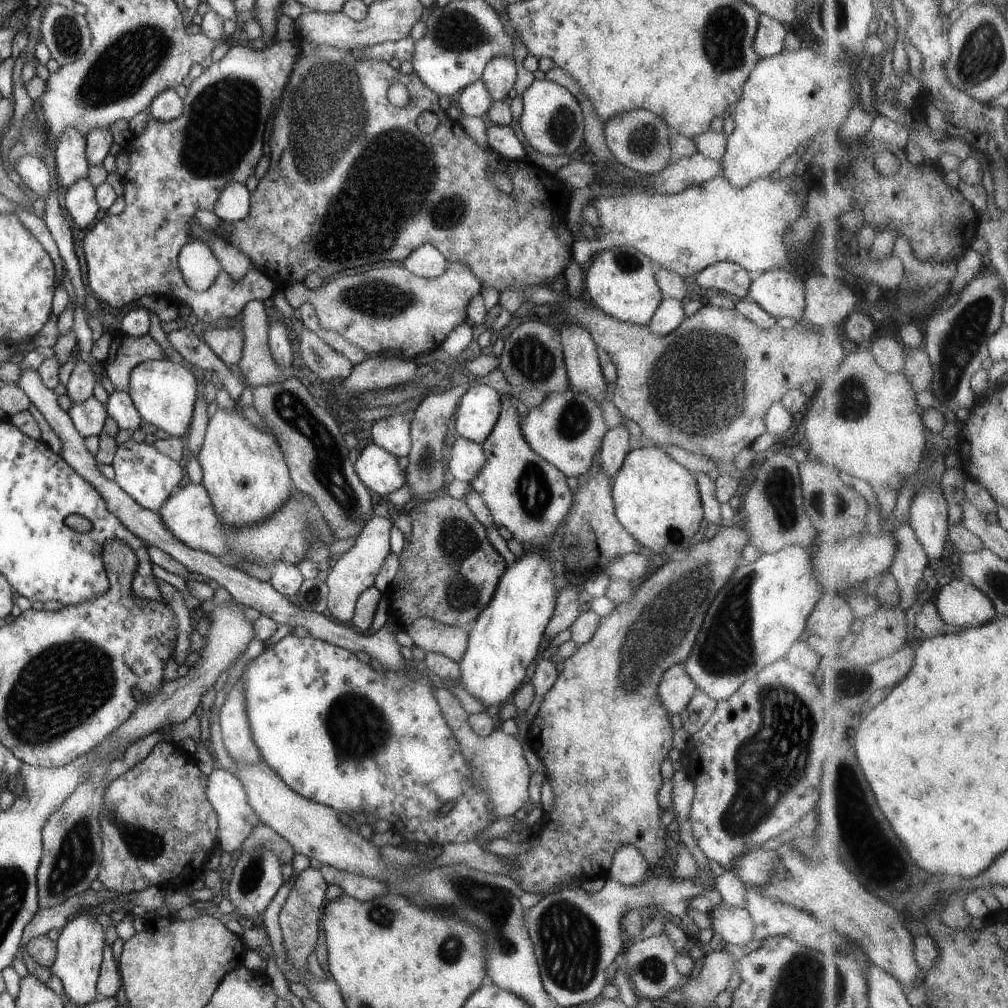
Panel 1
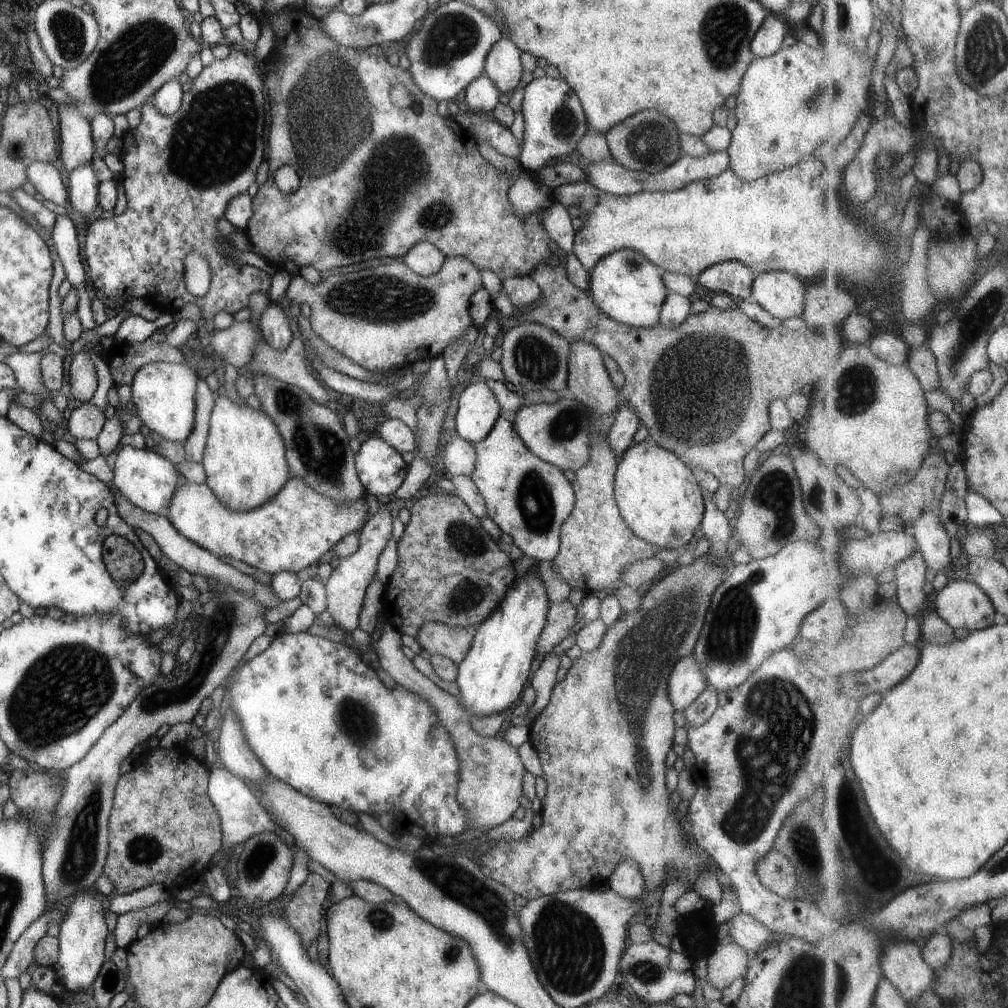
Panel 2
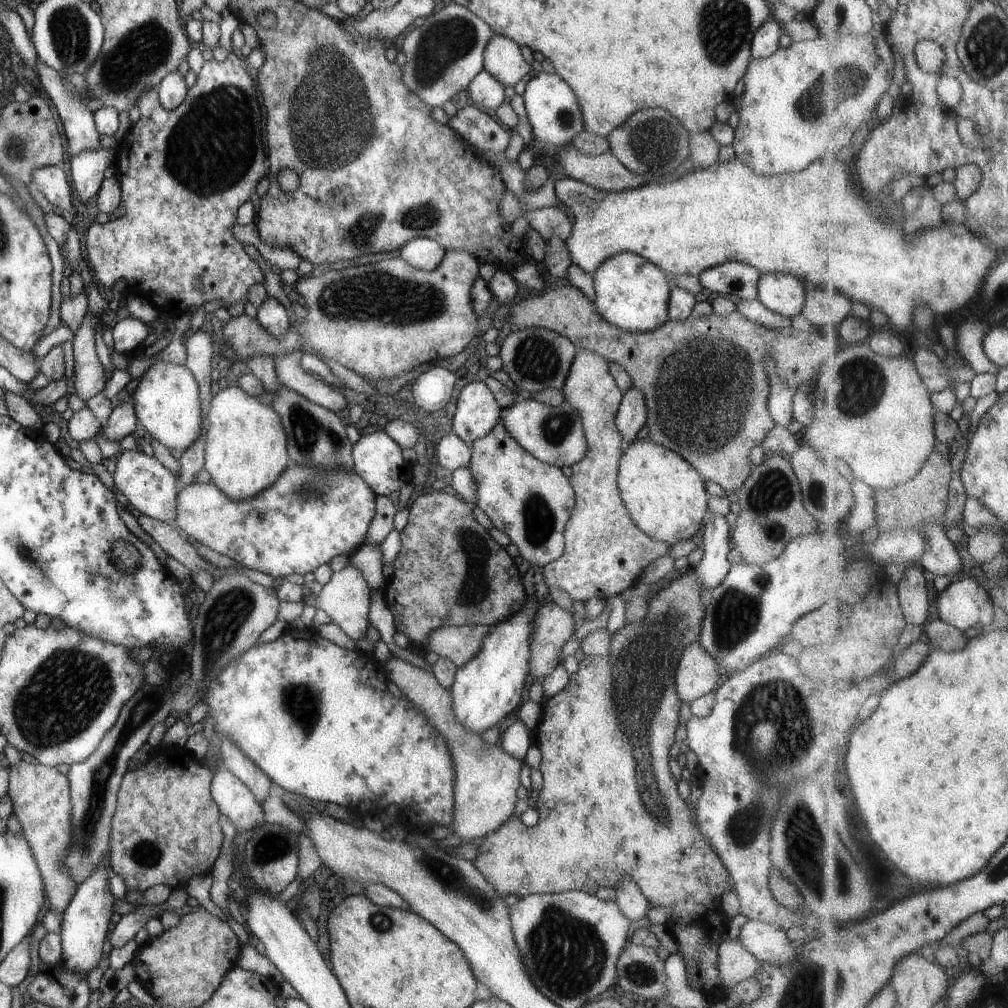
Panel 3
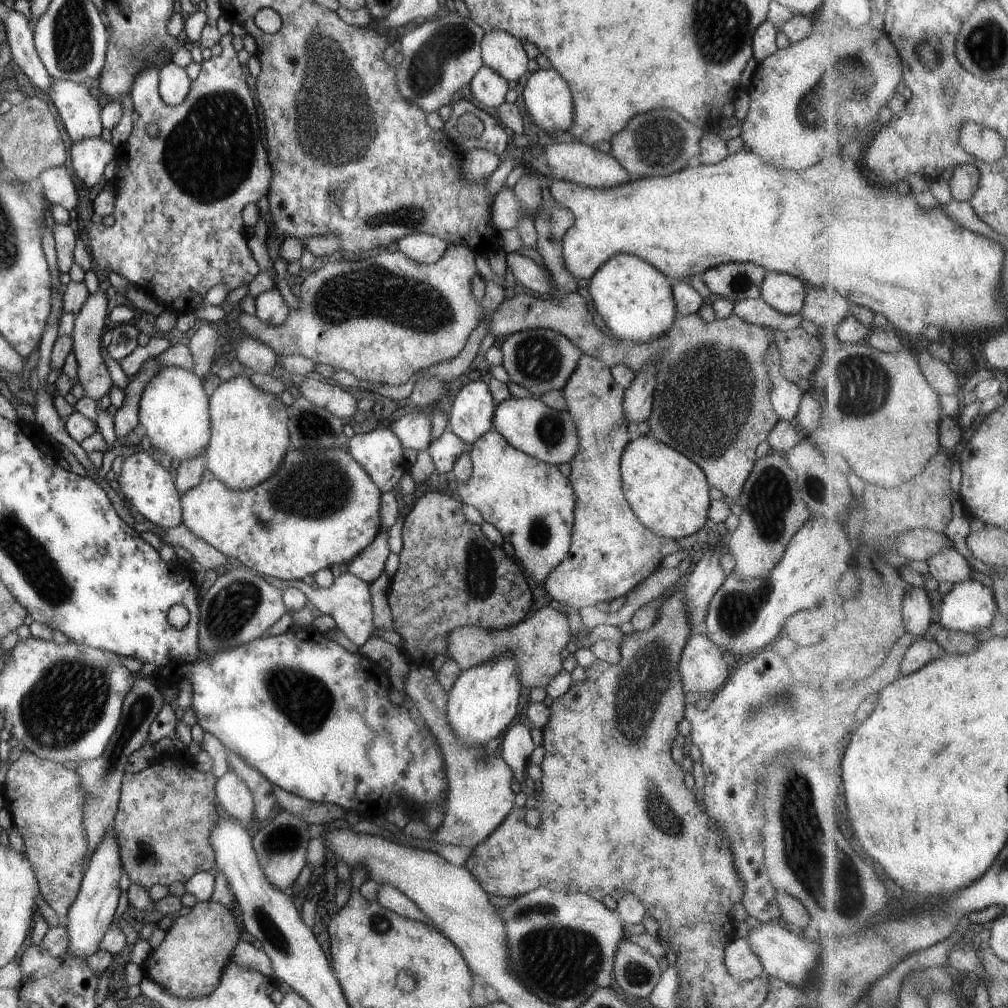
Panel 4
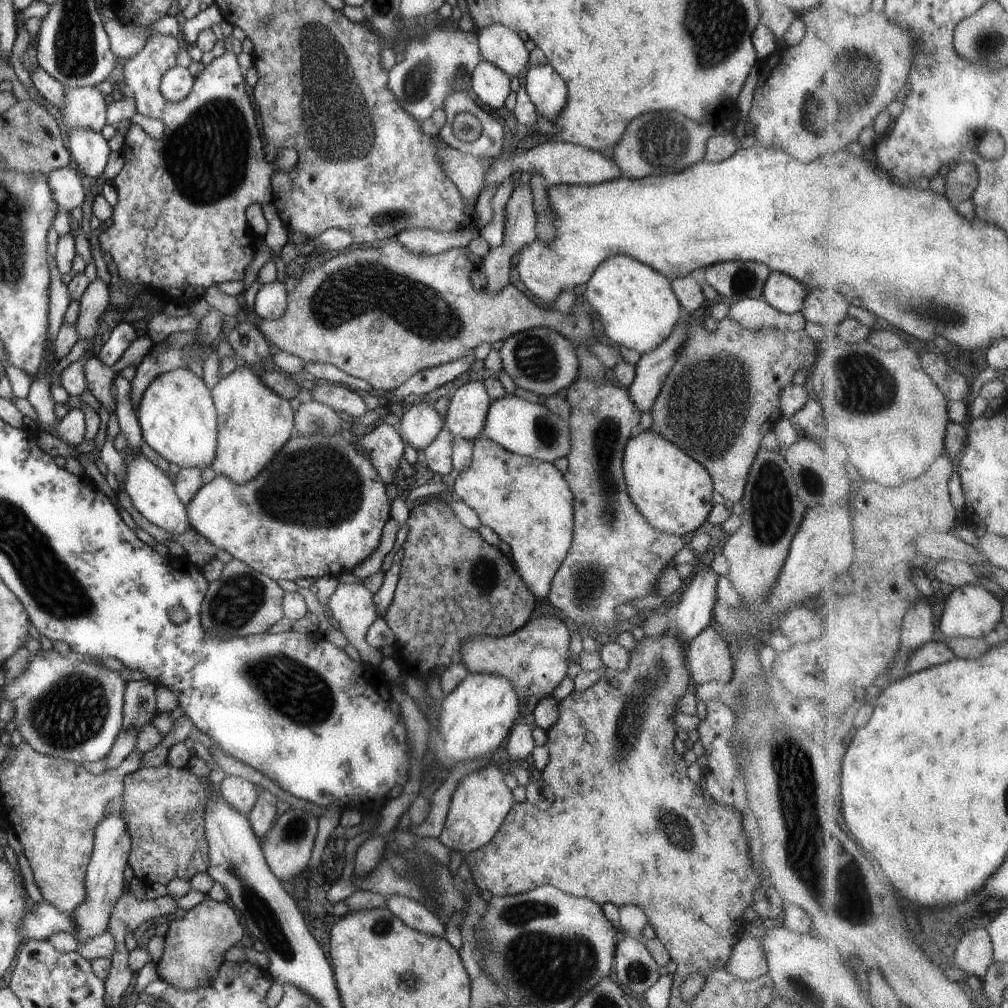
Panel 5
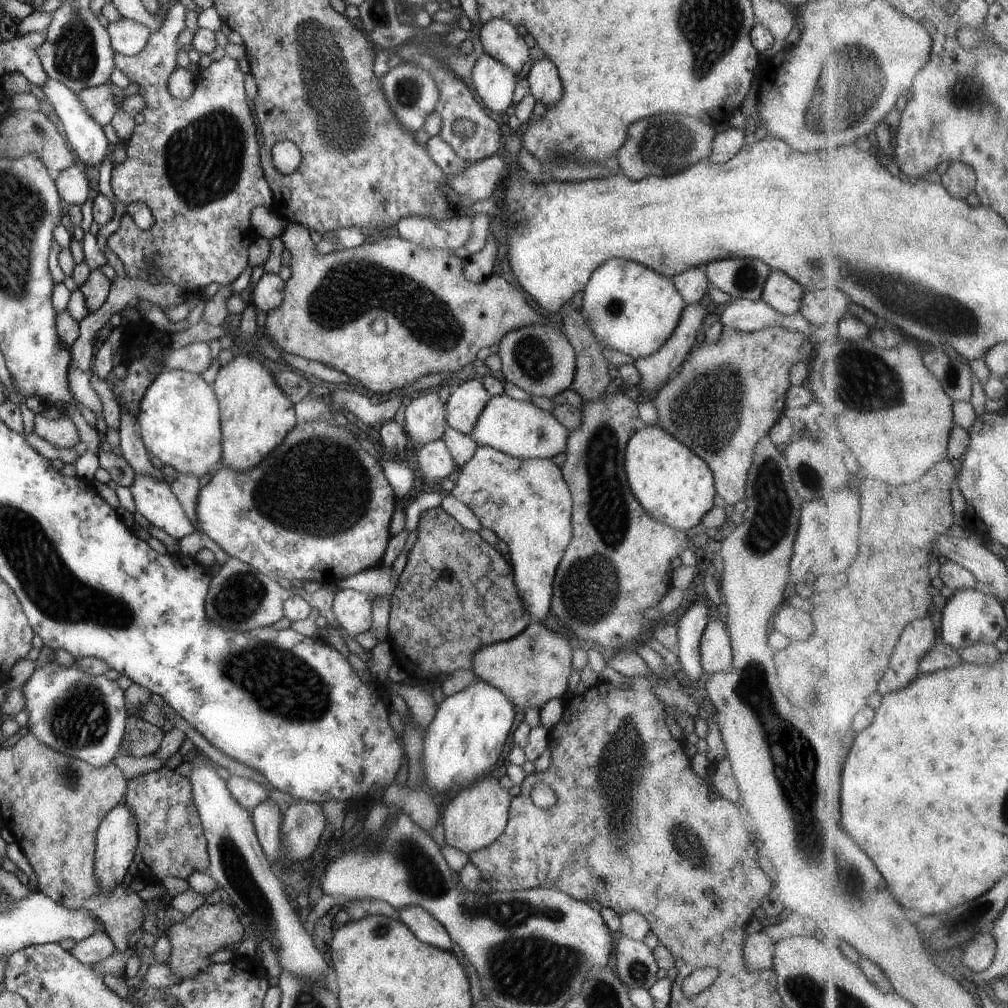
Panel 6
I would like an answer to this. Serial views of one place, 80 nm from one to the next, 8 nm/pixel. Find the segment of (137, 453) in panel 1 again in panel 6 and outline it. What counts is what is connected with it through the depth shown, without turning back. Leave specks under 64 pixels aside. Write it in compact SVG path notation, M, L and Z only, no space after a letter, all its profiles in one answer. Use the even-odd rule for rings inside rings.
M134 474L128 489L134 500L135 511L149 524L163 530L171 538L178 541L195 529L171 492L170 486L163 479Z

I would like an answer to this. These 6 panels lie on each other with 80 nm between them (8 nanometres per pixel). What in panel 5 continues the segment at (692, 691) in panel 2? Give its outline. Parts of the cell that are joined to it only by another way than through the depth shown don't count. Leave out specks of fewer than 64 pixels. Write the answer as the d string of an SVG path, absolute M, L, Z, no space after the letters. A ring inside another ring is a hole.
M711 623L689 642L685 652L685 667L689 670L690 686L705 684L709 680L727 682L732 676L729 654L730 640L715 630Z

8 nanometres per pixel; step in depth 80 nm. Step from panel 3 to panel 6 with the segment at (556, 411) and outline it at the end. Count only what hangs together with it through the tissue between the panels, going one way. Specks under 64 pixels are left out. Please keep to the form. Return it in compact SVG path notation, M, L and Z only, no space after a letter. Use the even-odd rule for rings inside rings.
M504 392L490 397L476 418L471 438L477 445L487 445L503 454L522 459L550 459L564 452L568 430L551 414L529 401L515 400Z

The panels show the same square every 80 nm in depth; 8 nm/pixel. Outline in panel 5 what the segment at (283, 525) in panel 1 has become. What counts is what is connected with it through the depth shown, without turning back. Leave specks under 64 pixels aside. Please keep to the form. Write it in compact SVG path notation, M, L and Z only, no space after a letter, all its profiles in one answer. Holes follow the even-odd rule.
M315 432L311 436L292 435L273 454L273 459L256 475L256 478L251 478L251 480L243 482L243 484L235 484L229 478L217 474L213 480L209 480L207 484L202 484L195 494L193 494L193 498L189 500L185 508L189 525L192 527L191 529L202 535L215 549L227 552L233 559L247 564L252 570L271 578L271 581L277 581L289 587L297 578L307 580L312 578L315 580L325 575L336 578L339 574L353 570L359 562L363 562L377 548L382 528L391 516L391 502L387 498L385 484L381 482L381 478L377 477L371 462L367 458L364 458L363 454L359 454L359 450L355 448L354 444L351 444L337 434L331 436L331 434L323 434L323 432Z

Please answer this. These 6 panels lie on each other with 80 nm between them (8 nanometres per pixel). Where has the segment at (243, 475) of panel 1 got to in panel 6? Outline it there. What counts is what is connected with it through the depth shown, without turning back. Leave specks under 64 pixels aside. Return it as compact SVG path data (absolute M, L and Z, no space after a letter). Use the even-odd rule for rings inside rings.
M242 355L220 367L211 383L218 402L220 462L236 473L254 469L297 424L292 402L287 400L272 376L253 357Z

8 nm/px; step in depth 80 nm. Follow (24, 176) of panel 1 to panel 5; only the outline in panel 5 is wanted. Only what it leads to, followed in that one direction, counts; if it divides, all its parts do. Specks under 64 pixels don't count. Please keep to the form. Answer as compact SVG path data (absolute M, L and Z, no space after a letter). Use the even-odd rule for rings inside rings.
M69 166L49 172L46 175L53 200L57 206L61 206L66 212L81 206L83 202L85 192L83 192L83 184L79 175L75 168Z

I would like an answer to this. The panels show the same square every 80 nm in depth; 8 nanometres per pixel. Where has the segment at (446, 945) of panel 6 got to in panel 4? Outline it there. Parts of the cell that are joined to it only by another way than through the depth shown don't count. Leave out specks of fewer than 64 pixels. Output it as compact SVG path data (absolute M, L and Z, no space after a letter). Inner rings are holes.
M381 884L377 888L376 902L382 908L401 916L401 918L409 918L409 920L415 920L415 922L421 922L421 924L427 924L427 926L430 925L427 916L415 906L415 902L412 902L403 892L390 885L383 886Z

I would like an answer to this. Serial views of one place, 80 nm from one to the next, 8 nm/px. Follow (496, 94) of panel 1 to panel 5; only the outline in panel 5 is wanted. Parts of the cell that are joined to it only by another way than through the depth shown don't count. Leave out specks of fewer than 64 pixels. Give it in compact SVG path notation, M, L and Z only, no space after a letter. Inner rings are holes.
M493 24L478 30L476 36L480 58L503 70L512 81L528 63L524 42L509 28Z

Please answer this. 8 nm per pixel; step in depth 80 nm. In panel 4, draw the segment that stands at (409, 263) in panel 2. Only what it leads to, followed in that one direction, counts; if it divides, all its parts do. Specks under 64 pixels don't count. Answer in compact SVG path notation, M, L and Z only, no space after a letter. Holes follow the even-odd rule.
M414 233L399 238L395 242L394 248L415 262L433 264L441 258L447 246L449 246L449 242L443 238L424 233Z

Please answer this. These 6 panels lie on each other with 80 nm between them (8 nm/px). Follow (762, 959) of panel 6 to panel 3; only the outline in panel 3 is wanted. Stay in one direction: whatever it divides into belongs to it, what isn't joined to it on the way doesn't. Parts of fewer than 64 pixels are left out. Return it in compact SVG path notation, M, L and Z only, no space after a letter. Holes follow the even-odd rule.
M736 939L721 941L718 948L717 970L721 984L735 988L743 981L752 980L759 966L755 956L743 948Z

